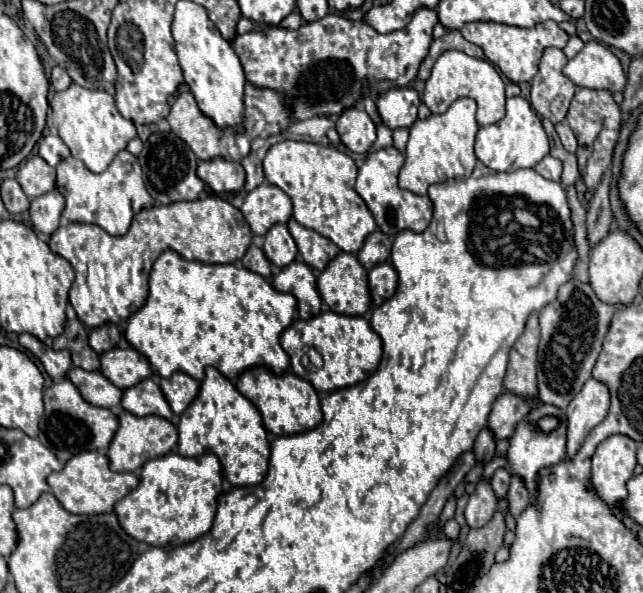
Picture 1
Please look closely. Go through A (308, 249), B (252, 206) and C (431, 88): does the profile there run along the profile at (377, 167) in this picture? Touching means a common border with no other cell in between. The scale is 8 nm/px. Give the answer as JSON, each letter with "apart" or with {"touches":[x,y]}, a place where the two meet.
{"A":"apart","B":"apart","C":"apart"}

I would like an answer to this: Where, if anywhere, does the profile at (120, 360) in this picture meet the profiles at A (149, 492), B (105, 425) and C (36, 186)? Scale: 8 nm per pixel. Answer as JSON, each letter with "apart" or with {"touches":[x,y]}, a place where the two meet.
{"A":"apart","B":"apart","C":"apart"}

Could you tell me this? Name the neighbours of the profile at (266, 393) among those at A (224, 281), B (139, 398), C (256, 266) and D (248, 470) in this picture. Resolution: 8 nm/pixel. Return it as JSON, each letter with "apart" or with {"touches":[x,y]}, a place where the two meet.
{"A":{"touches":[261,367]},"B":"apart","C":"apart","D":{"touches":[253,405]}}

